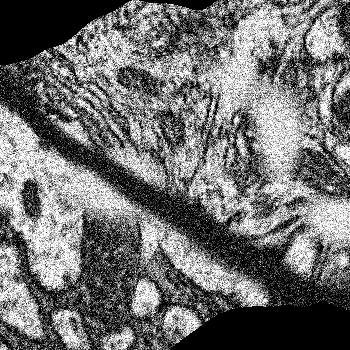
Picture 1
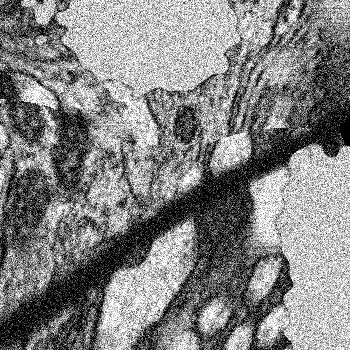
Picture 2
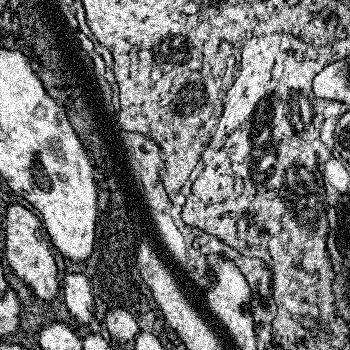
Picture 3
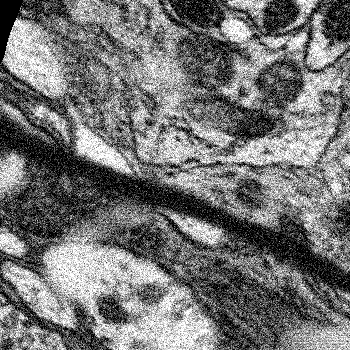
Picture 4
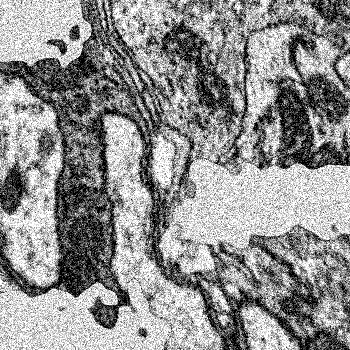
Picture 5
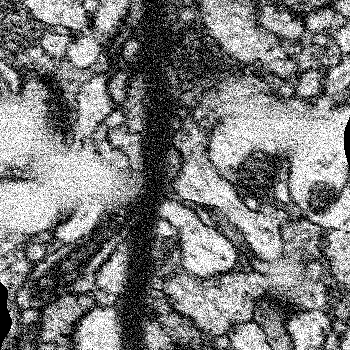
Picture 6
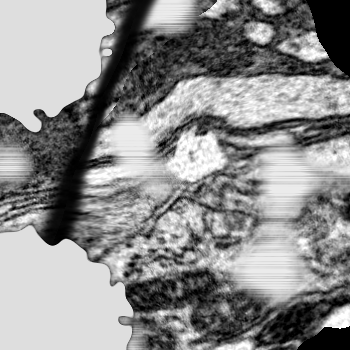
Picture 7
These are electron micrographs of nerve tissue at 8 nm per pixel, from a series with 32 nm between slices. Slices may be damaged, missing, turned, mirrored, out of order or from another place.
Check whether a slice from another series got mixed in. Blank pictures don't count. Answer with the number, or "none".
6

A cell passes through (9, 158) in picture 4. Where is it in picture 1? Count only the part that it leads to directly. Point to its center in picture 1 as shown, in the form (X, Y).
(143, 299)

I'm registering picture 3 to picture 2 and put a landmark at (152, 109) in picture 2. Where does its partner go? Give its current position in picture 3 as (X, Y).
(237, 73)

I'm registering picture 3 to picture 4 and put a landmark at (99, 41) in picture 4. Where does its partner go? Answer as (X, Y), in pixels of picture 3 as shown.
(263, 300)

